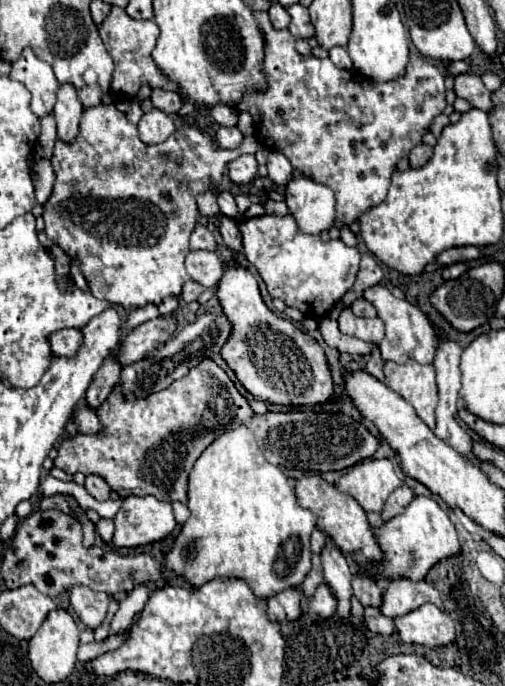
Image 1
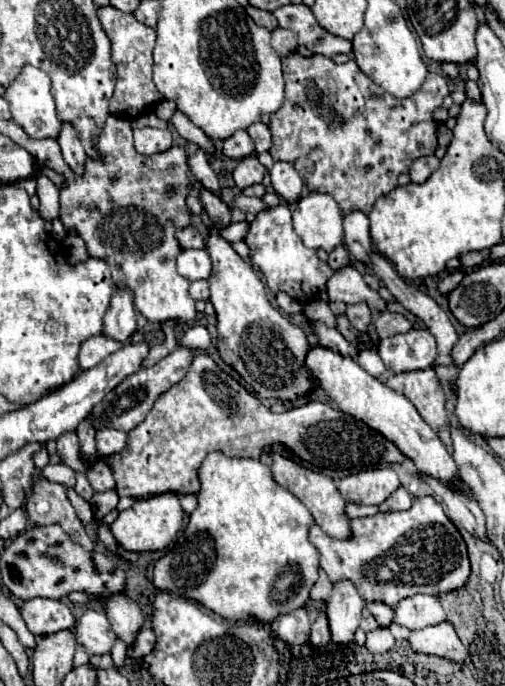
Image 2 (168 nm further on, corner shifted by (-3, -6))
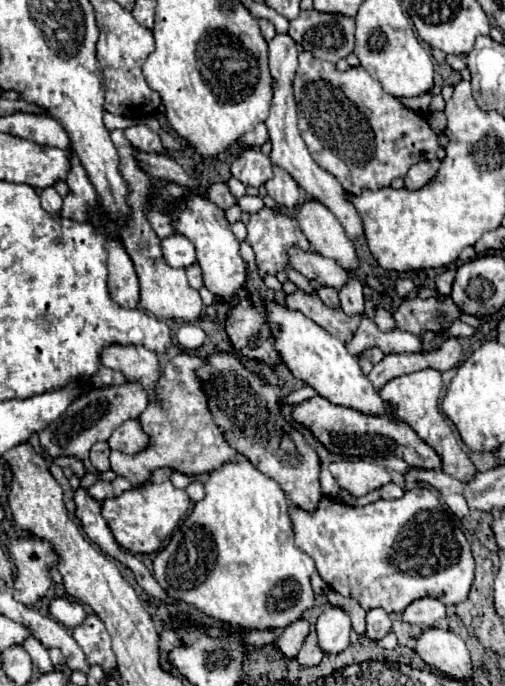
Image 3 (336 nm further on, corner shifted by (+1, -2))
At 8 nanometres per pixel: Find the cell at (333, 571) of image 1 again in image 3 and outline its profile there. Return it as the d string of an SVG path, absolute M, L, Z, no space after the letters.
M330 606L318 616L316 632L320 648L326 654L342 652L344 648L350 646L350 632L352 632L350 616L340 606Z

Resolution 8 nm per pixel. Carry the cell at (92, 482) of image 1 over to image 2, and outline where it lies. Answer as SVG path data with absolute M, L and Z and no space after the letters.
M100 458L96 460L94 464L88 466L88 472L86 472L86 478L90 482L90 486L94 488L94 492L104 492L104 490L114 490L114 476L112 476L112 470L108 468L108 464Z

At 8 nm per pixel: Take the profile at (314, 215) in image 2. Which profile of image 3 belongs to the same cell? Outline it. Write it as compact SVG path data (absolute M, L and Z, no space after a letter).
M306 200L298 208L296 220L304 236L310 240L314 252L326 258L334 258L342 268L356 268L356 246L348 240L340 222L324 204L318 200Z

